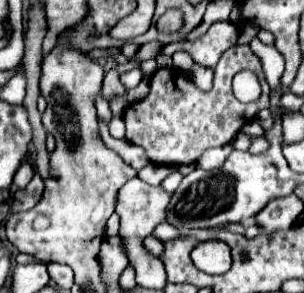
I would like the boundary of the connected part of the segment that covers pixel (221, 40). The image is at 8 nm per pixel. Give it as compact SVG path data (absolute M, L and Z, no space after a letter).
M213 23L209 27L209 31L205 35L201 35L195 41L185 41L185 43L177 43L177 49L169 49L163 47L161 55L173 55L177 51L187 51L195 63L203 65L203 67L215 67L215 63L219 61L219 57L237 43L239 37L239 27L233 23Z

